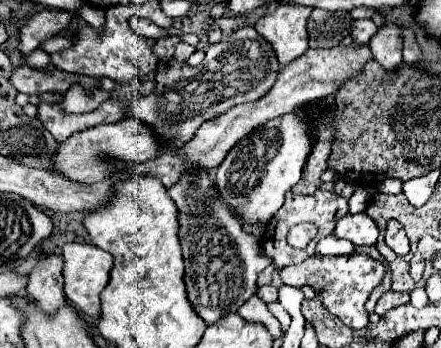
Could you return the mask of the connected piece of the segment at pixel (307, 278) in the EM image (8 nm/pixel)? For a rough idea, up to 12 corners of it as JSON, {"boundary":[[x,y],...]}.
{"boundary":[[358,253],[308,257],[284,267],[286,285],[322,291],[352,329],[368,325],[364,303],[384,265]]}

